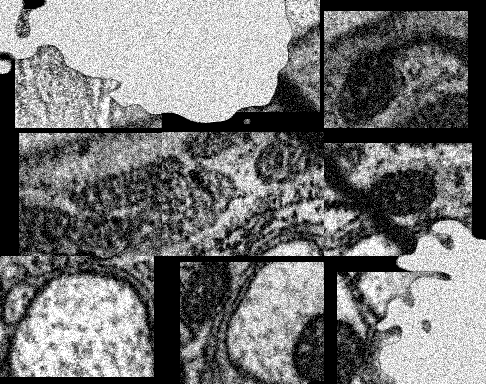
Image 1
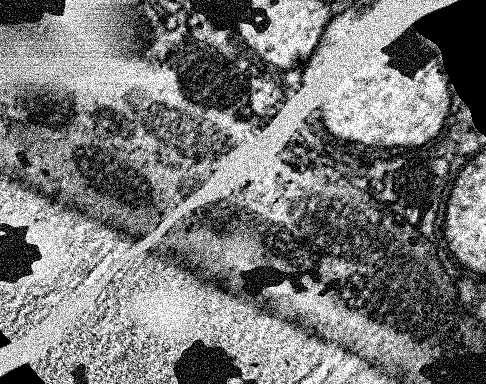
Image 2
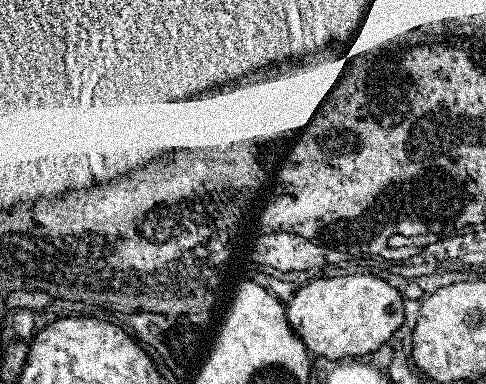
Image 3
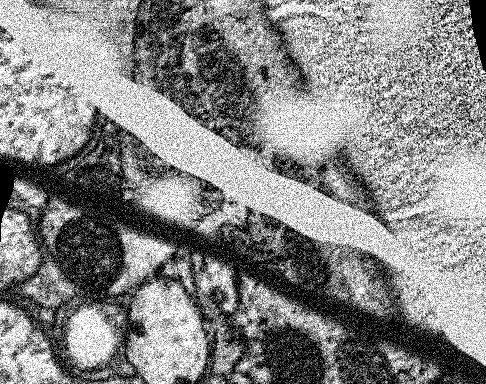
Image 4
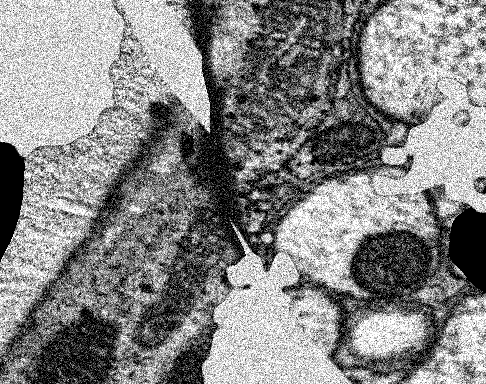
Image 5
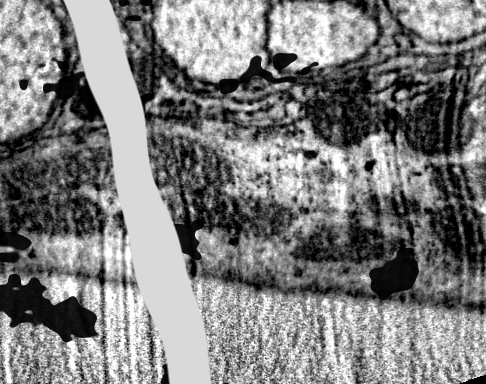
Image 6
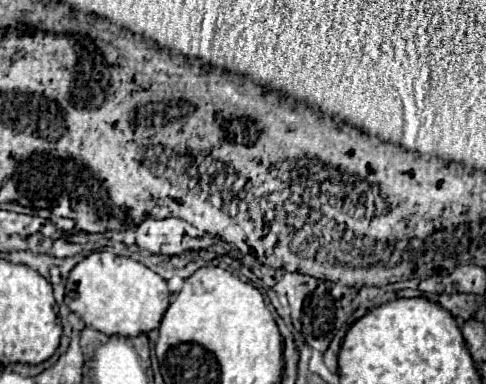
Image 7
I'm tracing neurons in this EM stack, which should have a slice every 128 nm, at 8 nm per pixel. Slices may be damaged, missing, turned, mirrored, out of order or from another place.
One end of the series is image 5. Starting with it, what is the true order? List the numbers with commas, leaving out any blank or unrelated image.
5, 1, 4, 7, 3, 6, 2

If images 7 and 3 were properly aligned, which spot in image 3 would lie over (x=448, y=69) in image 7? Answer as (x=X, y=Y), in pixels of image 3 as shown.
(x=46, y=56)

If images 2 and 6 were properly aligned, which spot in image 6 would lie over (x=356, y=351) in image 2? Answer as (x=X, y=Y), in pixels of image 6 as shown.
(x=57, y=265)

